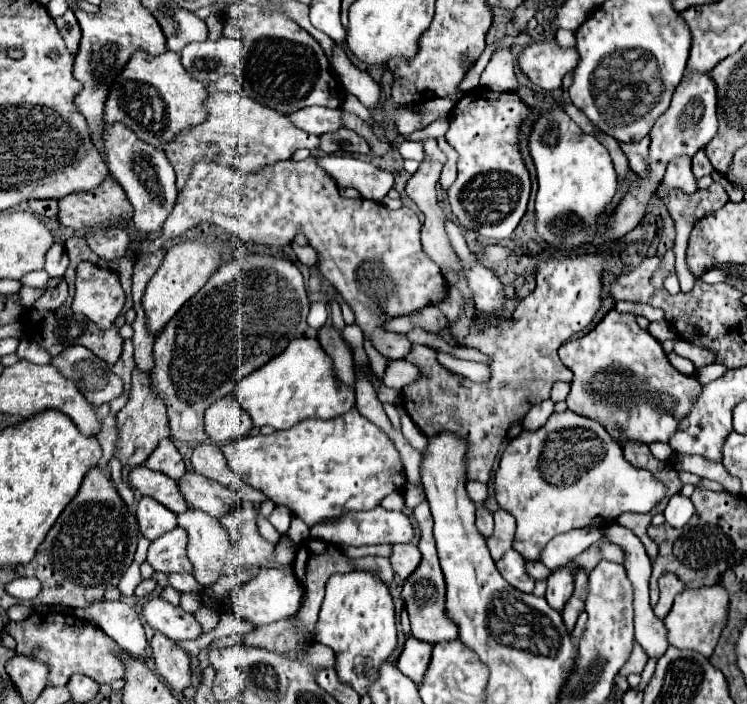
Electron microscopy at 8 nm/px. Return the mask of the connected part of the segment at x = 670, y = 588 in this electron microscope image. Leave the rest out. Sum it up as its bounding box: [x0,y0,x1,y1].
[653,574,685,618]

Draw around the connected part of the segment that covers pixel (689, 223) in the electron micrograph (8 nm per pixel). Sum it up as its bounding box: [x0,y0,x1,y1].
[665,182,729,292]

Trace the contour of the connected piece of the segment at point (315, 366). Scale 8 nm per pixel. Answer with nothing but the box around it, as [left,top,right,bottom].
[235,338,355,430]

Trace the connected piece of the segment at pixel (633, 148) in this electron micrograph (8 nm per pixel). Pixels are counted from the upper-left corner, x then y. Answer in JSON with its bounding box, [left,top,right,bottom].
[619,136,649,174]

